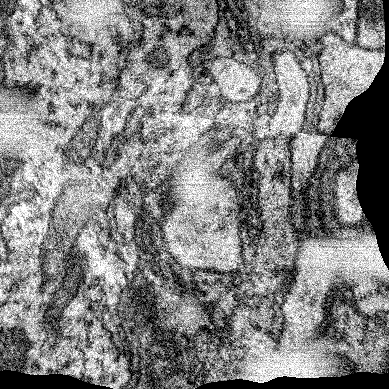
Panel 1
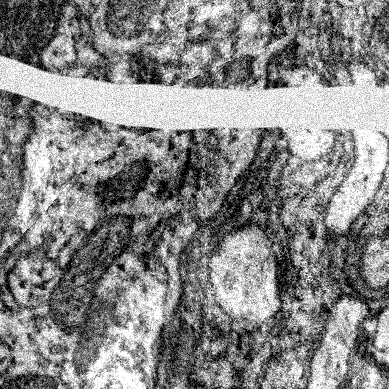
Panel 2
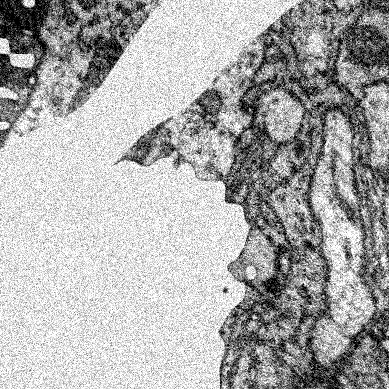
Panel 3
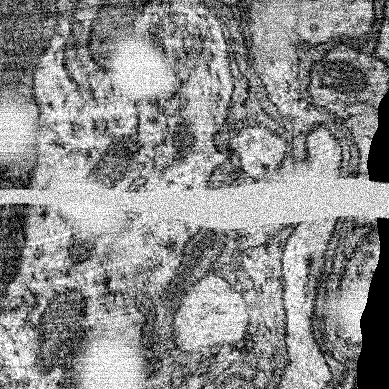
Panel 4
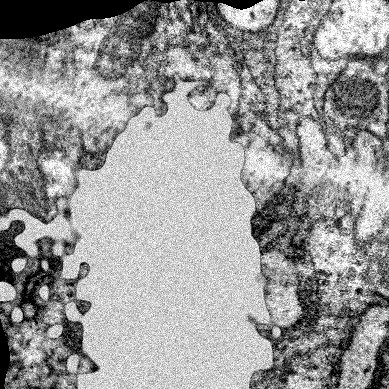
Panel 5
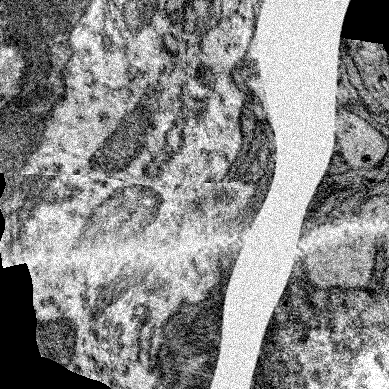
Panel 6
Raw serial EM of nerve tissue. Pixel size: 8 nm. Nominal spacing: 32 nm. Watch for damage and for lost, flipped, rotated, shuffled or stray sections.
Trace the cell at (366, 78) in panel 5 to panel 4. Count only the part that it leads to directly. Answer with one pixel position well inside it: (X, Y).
(351, 79)

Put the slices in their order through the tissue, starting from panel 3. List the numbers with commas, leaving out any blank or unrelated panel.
3, 4, 6, 1, 2, 5

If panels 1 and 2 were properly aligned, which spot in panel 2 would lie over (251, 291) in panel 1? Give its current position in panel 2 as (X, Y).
(287, 343)

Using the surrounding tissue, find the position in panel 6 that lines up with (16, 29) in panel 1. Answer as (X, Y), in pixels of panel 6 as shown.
(77, 44)

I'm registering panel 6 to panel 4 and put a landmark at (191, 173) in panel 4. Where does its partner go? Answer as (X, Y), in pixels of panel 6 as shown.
(222, 114)

